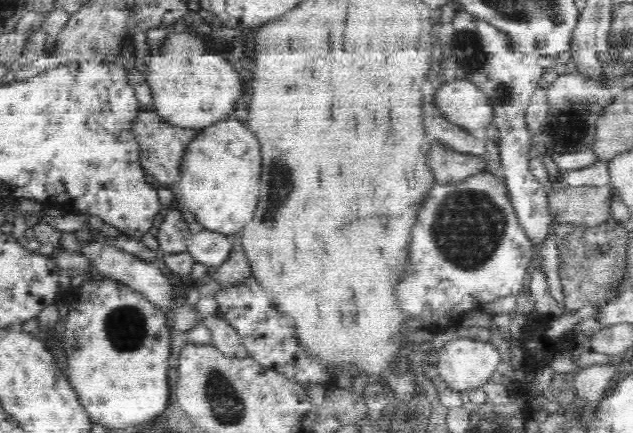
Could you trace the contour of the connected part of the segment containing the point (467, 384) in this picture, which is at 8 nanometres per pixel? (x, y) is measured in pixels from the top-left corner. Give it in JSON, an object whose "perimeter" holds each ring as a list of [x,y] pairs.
{"perimeter":[[[455,337],[438,349],[438,372],[452,389],[466,393],[495,379],[495,371],[502,369],[499,350],[489,340]]]}

